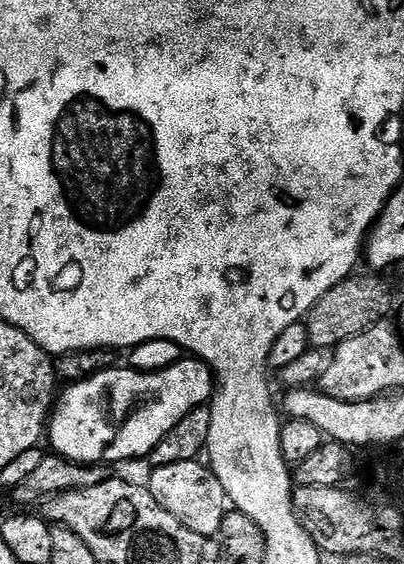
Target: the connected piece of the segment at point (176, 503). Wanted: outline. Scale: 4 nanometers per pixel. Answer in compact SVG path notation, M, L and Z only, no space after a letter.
M201 461L181 462L180 464L164 464L153 467L149 472L148 489L156 504L164 508L164 512L172 512L184 528L192 528L200 536L214 538L221 535L224 516L228 513L228 499L224 492L224 484L216 480L213 470Z

